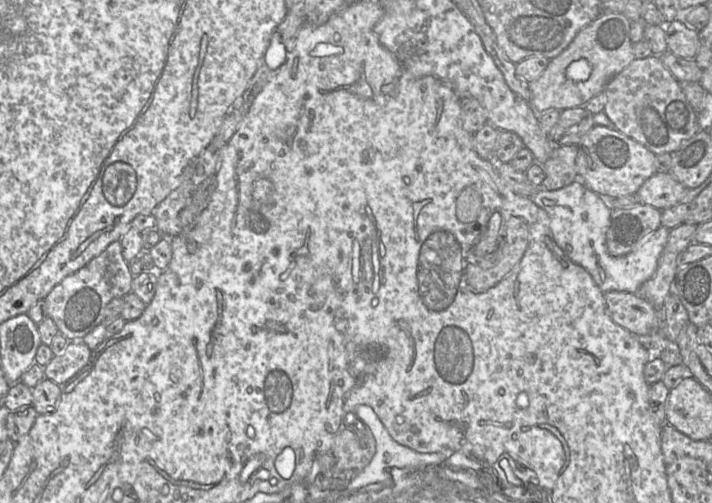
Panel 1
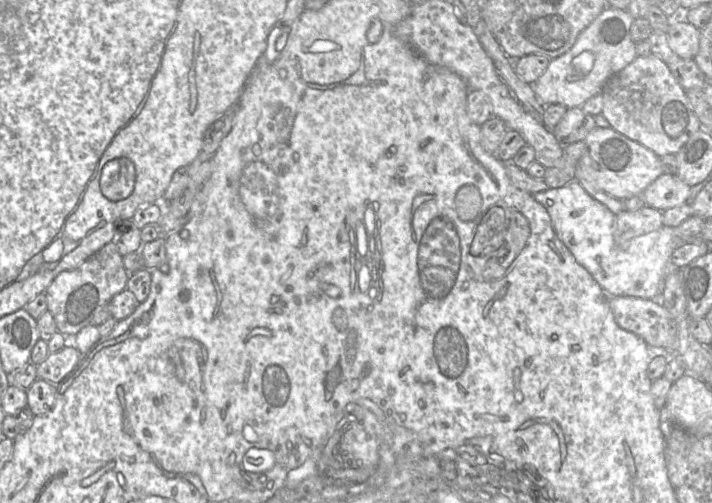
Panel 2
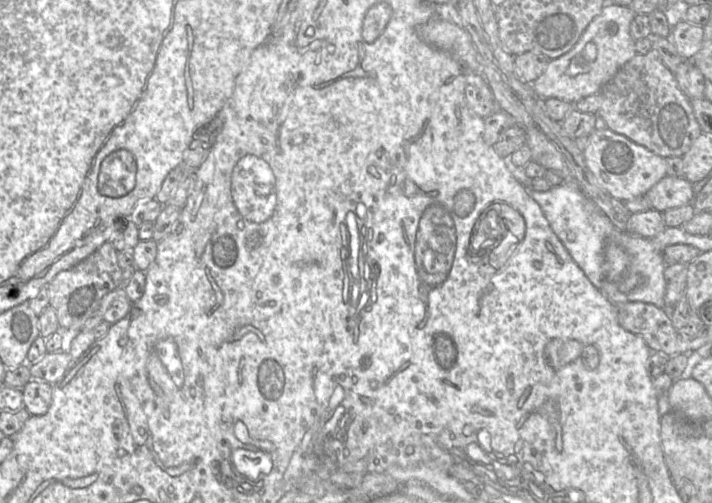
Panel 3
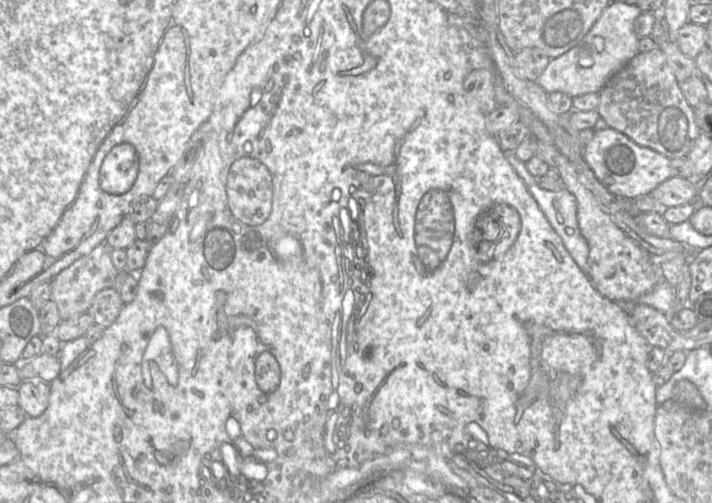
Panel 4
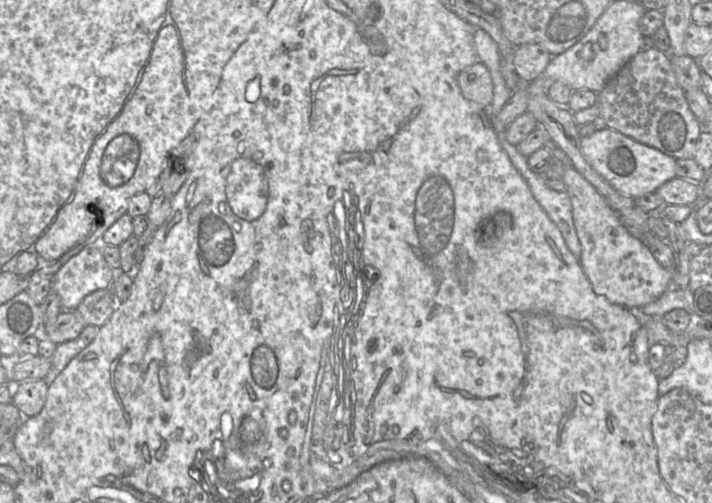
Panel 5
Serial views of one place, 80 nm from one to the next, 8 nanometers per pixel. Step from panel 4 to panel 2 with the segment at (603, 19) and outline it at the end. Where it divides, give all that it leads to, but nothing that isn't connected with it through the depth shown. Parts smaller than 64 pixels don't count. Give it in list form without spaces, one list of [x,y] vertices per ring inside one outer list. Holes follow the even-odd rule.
[[[608,7],[578,36],[573,47],[565,54],[550,60],[544,74],[534,83],[530,84],[541,105],[559,104],[565,108],[582,107],[590,98],[601,94],[605,84],[611,77],[620,72],[636,57],[636,43],[630,35],[634,19],[627,10]]]

